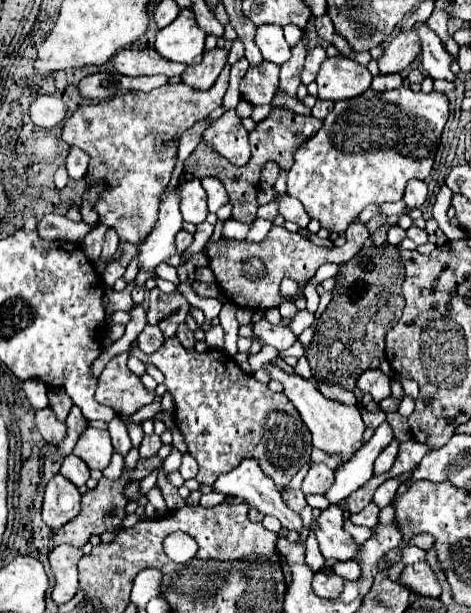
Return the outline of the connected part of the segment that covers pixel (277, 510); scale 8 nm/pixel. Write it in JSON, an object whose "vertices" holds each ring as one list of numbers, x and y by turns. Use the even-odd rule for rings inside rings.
{"vertices":[[246,458,240,462,238,468,234,468,228,474,222,474,214,482,214,490,222,494,234,494,238,498,244,498,250,506,258,508,262,514,276,516,284,528,296,530,298,534,302,534,304,524,300,516,284,504,280,490,260,470,256,458]]}

